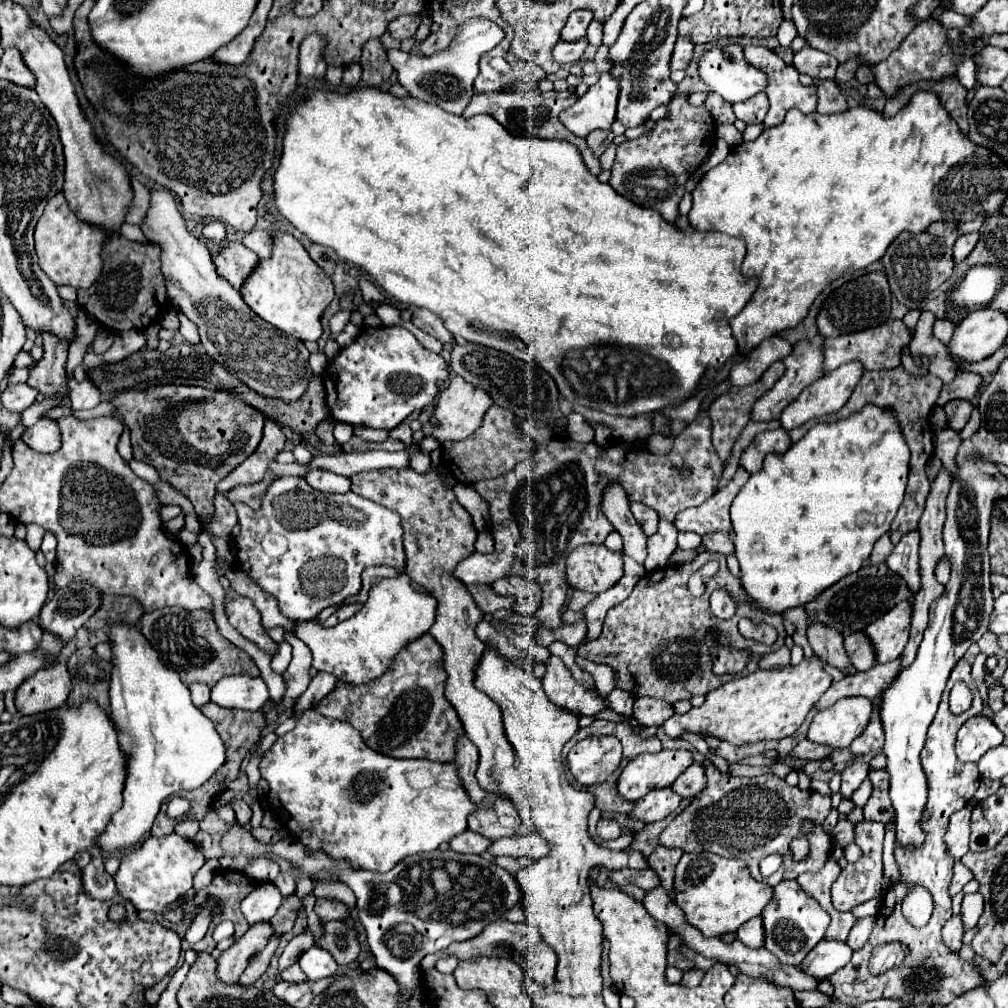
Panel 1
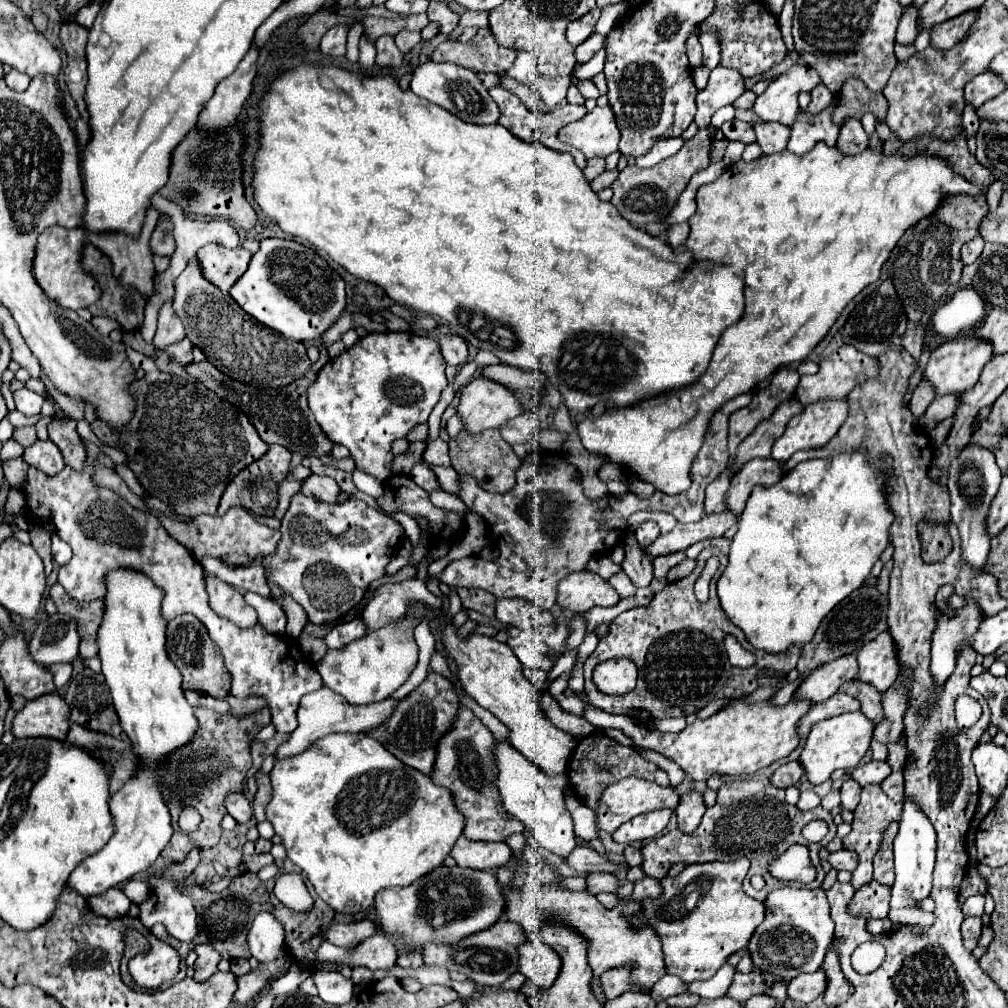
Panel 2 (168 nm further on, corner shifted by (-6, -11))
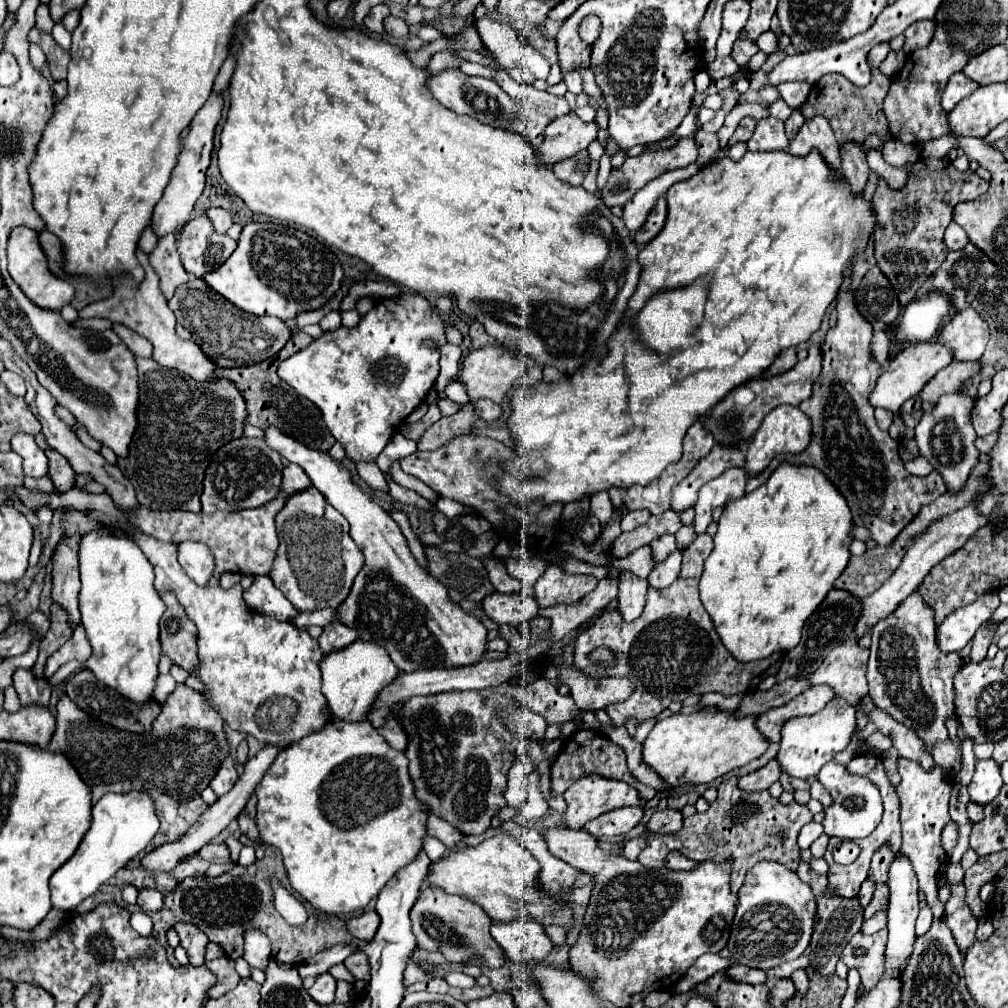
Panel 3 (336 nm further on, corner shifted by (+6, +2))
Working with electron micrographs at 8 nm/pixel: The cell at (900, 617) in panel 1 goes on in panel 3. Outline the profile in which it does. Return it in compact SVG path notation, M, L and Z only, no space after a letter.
M849 639L827 655L825 663L811 675L811 683L827 683L835 689L837 697L843 697L857 707L861 697L869 691L865 675L867 659L869 649L863 649L857 639Z

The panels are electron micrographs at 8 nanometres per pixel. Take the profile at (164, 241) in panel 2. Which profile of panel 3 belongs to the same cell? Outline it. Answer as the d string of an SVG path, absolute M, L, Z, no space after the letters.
M163 235L157 241L157 247L149 253L149 263L155 269L157 277L161 279L161 291L165 299L171 299L179 281L187 281L189 273L183 269L179 253L177 253L177 239L175 235Z

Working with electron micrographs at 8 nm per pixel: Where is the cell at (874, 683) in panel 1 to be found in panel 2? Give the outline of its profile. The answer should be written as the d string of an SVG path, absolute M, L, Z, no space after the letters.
M837 692L837 696L831 696L827 702L813 704L809 708L809 712L797 724L797 734L799 734L801 740L805 740L807 734L809 734L811 724L815 724L819 720L833 718L833 716L843 714L843 712L853 712L853 710L857 710L857 700L853 700L851 696L847 696L843 692Z

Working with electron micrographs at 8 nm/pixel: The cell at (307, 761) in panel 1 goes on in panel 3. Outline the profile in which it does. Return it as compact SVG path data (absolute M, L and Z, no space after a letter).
M331 719L325 731L307 735L301 743L293 743L293 747L285 747L263 775L255 789L259 835L265 843L281 851L291 887L315 909L333 915L355 913L381 891L399 867L417 859L417 851L423 849L425 823L431 811L429 805L417 799L407 763L407 757L391 749L369 721L345 723Z

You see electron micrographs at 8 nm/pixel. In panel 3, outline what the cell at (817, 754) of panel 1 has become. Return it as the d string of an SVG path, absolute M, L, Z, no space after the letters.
M773 759L769 761L765 767L745 775L739 779L739 787L745 789L745 791L761 791L761 789L769 789L771 783L779 781L779 775L781 775L781 767L779 763Z

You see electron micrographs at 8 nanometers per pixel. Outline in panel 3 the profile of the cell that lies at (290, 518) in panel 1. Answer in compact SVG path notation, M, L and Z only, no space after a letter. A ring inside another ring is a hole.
M309 487L287 499L285 507L275 517L275 525L279 535L279 549L271 573L275 587L299 611L339 607L349 595L365 561L361 549L349 535L349 521L325 499L325 495ZM285 537L289 537L289 553Z

